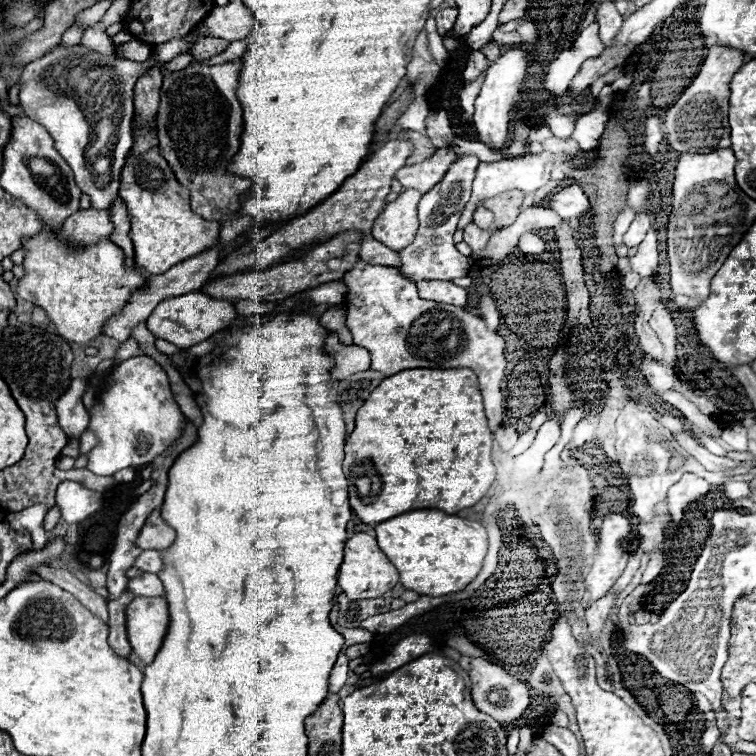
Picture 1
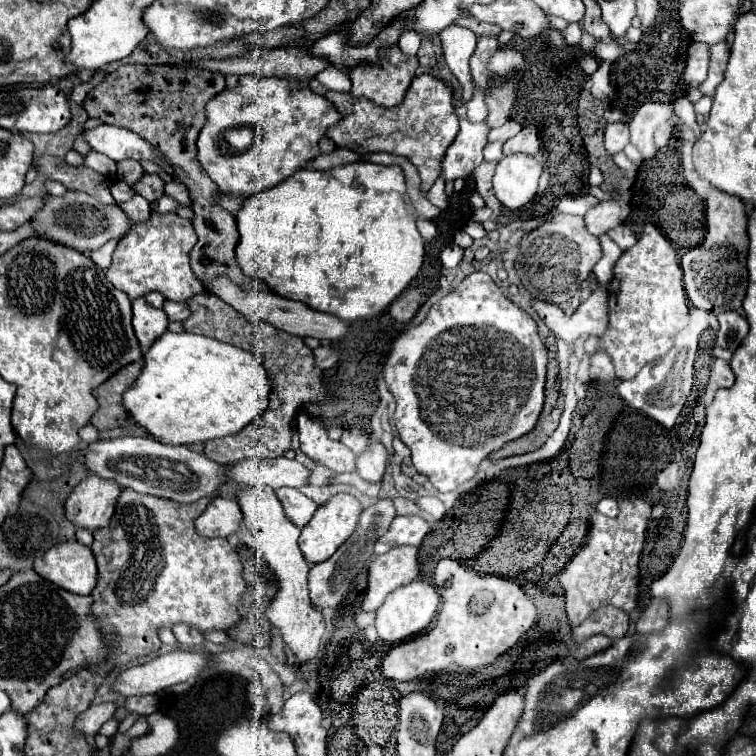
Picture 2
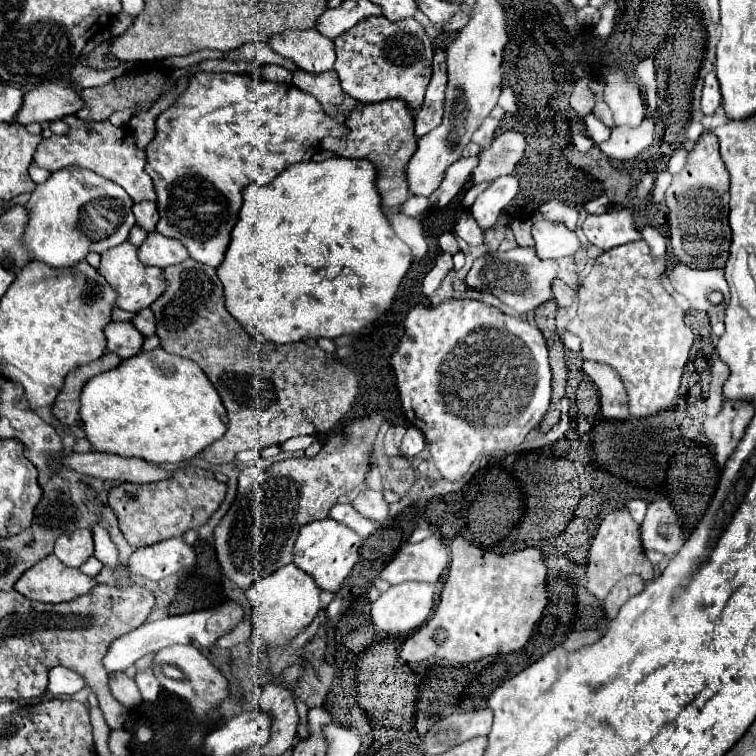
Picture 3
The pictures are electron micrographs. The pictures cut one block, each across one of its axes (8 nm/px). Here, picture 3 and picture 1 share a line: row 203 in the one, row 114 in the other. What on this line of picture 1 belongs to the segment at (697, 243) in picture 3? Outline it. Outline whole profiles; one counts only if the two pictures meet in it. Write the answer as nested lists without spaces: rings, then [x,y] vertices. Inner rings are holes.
[[[712,46],[706,52],[706,58],[698,70],[698,74],[692,78],[690,86],[682,92],[682,96],[666,108],[662,130],[666,136],[666,142],[676,152],[696,152],[698,150],[698,136],[704,138],[702,132],[708,132],[714,136],[714,150],[730,148],[730,126],[728,126],[728,98],[730,98],[730,82],[734,74],[742,68],[746,62],[744,54],[740,50],[730,50],[726,46]],[[694,82],[698,82],[698,90],[694,90]]]

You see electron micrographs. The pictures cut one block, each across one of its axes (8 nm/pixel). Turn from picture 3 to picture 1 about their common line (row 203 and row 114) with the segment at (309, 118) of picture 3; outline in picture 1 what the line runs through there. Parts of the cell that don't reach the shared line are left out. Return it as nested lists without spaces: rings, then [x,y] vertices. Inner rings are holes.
[[[240,58],[218,66],[200,66],[192,62],[180,72],[166,74],[160,94],[160,108],[156,114],[160,154],[168,160],[176,180],[190,188],[192,210],[206,220],[220,222],[222,244],[230,244],[254,224],[248,216],[238,214],[240,196],[250,190],[252,182],[228,172],[230,160],[242,146],[242,106],[236,98],[240,66]]]

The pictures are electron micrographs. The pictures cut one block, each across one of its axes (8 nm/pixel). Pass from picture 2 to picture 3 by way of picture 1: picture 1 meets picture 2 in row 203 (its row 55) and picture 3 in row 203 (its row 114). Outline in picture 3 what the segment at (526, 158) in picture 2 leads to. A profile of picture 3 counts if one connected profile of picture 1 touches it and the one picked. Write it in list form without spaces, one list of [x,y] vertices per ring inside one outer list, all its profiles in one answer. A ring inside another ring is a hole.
[[[514,176],[496,178],[472,204],[470,212],[476,218],[482,230],[488,230],[496,224],[500,212],[512,202],[518,192],[518,180]]]

